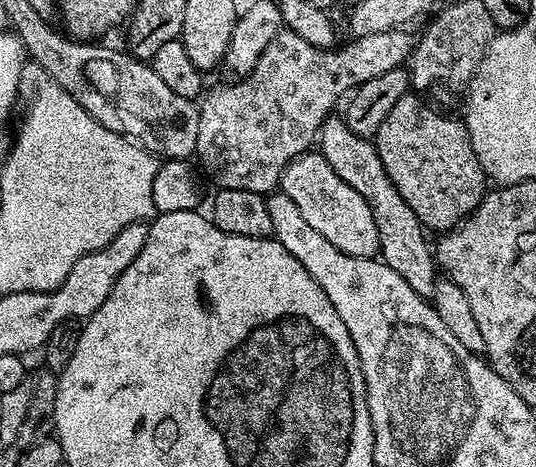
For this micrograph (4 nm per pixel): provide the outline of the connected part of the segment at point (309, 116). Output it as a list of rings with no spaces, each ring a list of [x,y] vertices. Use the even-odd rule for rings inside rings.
[[[406,27],[389,29],[388,31],[376,31],[376,35],[354,37],[350,39],[347,45],[339,44],[332,49],[312,47],[312,43],[307,43],[306,40],[300,39],[300,35],[289,31],[278,33],[276,39],[272,39],[272,43],[268,43],[268,47],[264,47],[264,55],[260,55],[260,59],[256,59],[256,67],[252,67],[250,73],[245,74],[241,79],[234,79],[231,85],[222,85],[219,89],[212,90],[211,93],[209,90],[209,92],[201,98],[200,108],[198,110],[199,134],[196,136],[195,145],[196,160],[198,159],[199,163],[202,164],[202,167],[200,166],[201,172],[205,174],[206,177],[207,175],[210,176],[216,183],[215,186],[217,188],[252,191],[253,193],[261,193],[263,195],[273,192],[281,184],[282,173],[285,168],[288,167],[294,159],[302,153],[307,152],[307,150],[315,144],[316,138],[322,128],[322,122],[335,112],[334,104],[337,103],[338,97],[343,96],[342,98],[345,98],[355,87],[368,83],[368,79],[376,79],[376,75],[384,75],[384,71],[392,71],[393,69],[405,66],[407,62],[411,60],[416,44],[416,37],[415,34],[410,34],[410,31],[411,30]]]

